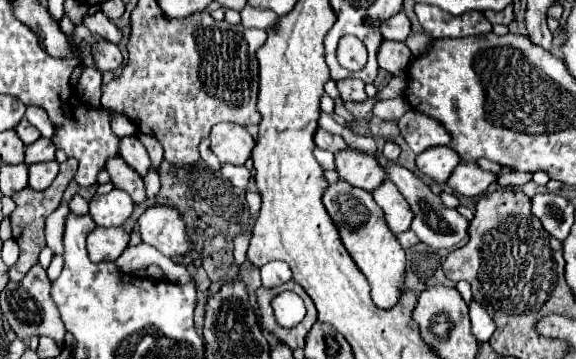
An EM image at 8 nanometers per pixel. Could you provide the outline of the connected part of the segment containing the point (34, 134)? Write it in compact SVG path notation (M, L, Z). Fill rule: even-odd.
M22 119L22 121L18 123L16 133L18 133L18 137L20 137L26 145L30 145L30 143L34 143L34 141L40 139L40 131L36 131L36 127L32 127L26 119Z

